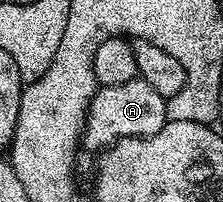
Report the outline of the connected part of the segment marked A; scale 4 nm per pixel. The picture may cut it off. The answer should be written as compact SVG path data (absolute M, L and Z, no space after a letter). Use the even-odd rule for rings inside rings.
M136 78L129 82L121 82L121 86L99 86L88 108L87 120L83 124L81 144L86 151L88 148L92 154L95 154L121 138L157 134L157 130L165 127L167 122L167 100L161 94L157 94L157 90L149 86L149 82Z

